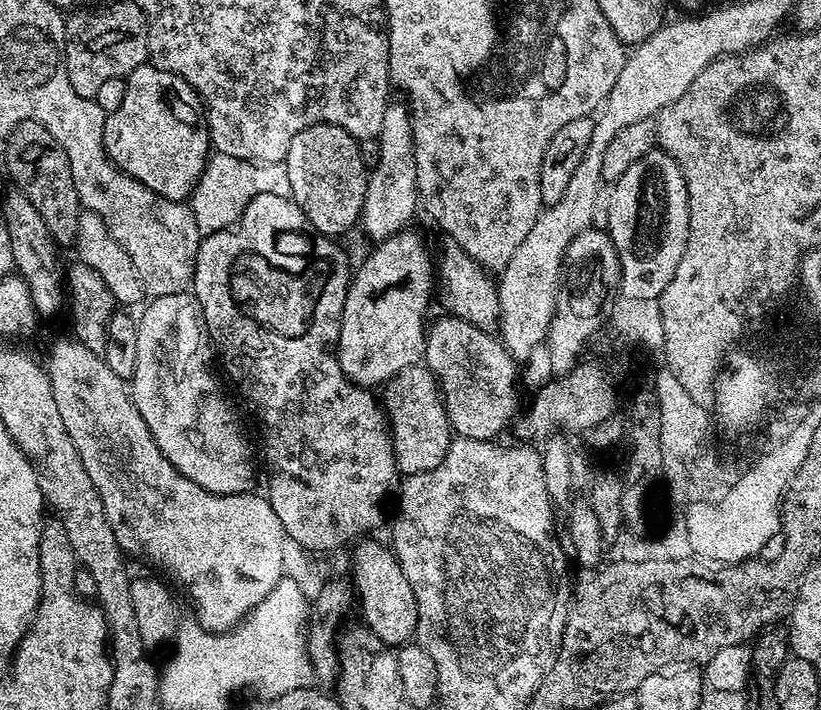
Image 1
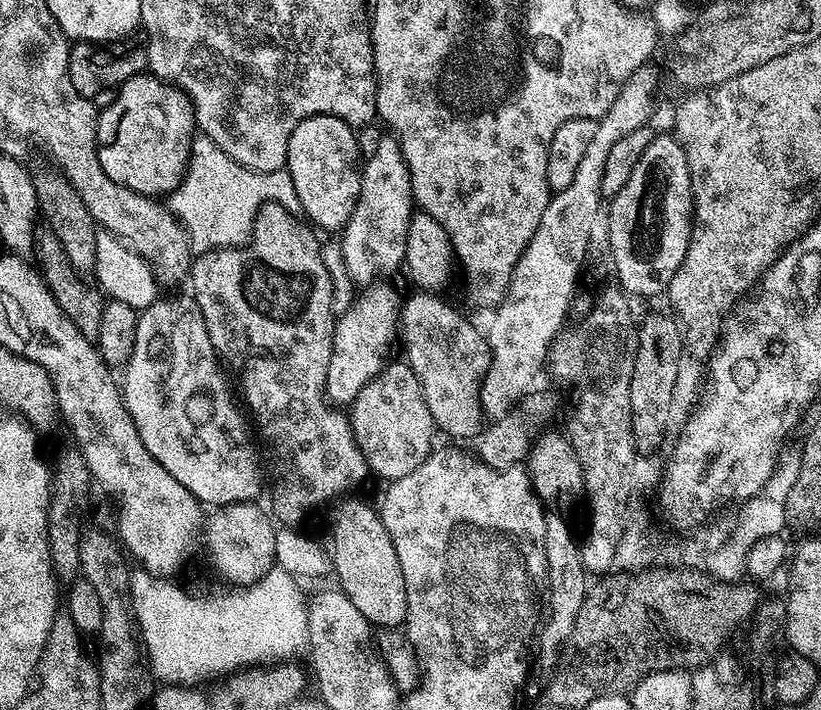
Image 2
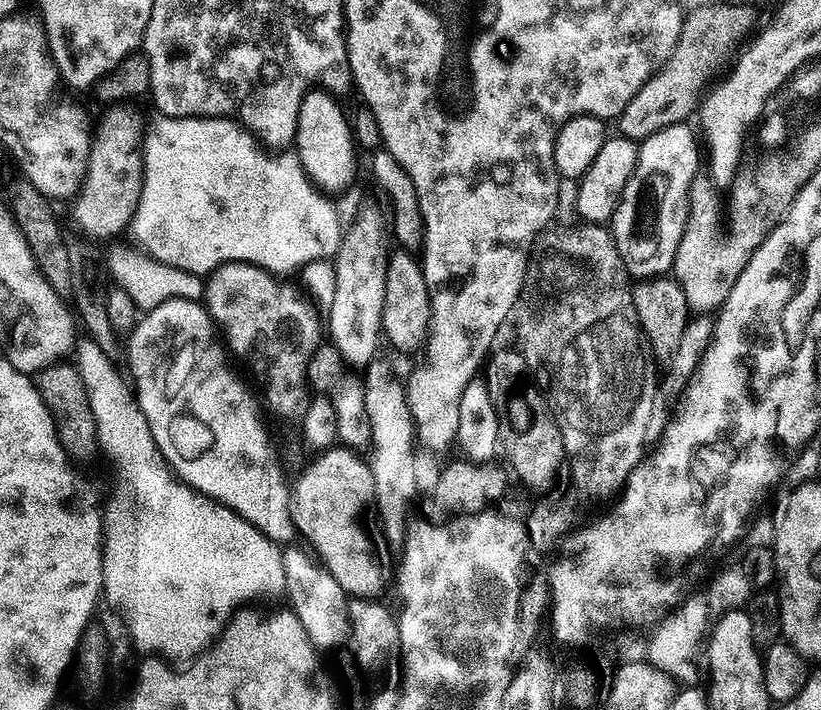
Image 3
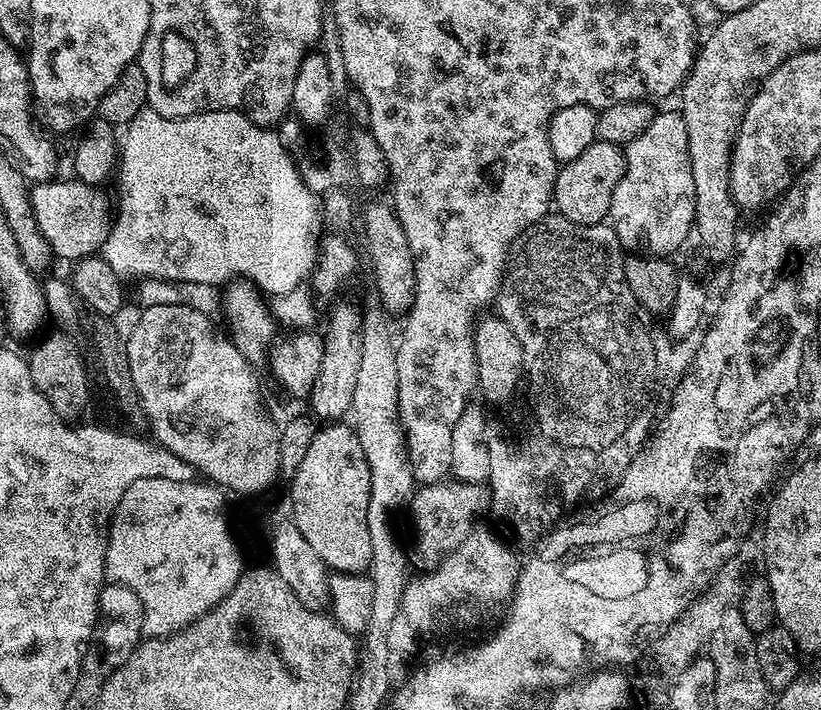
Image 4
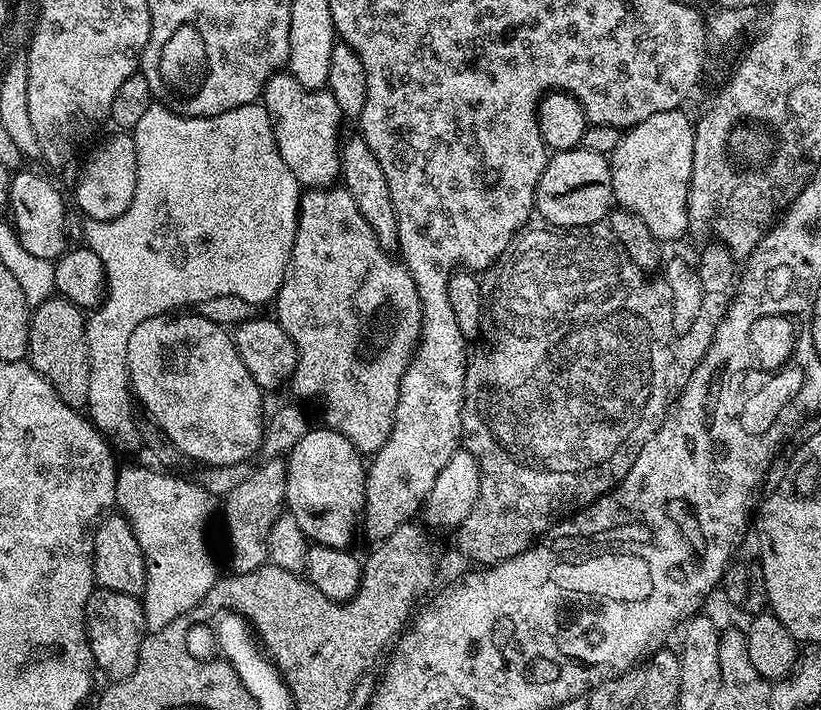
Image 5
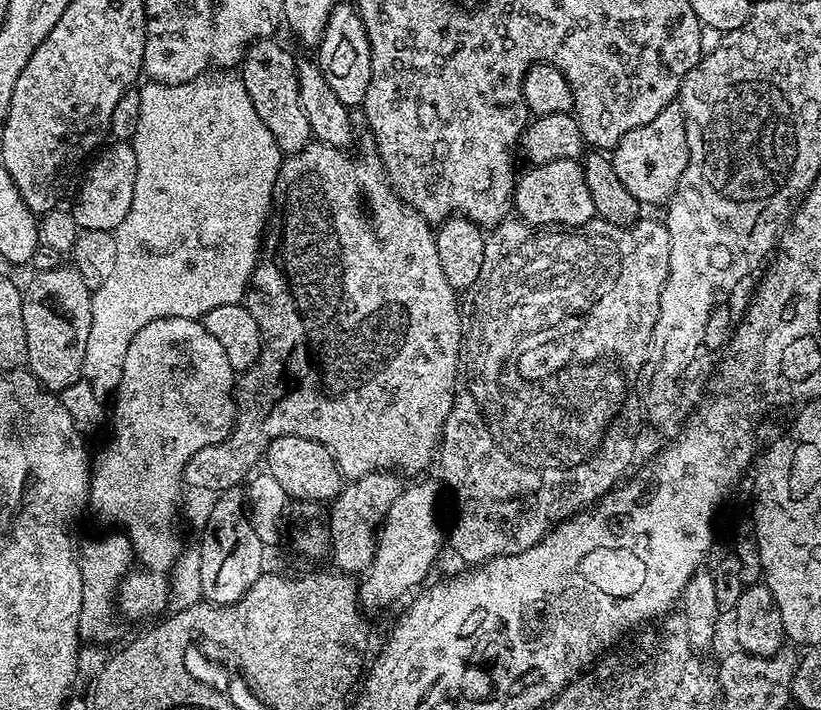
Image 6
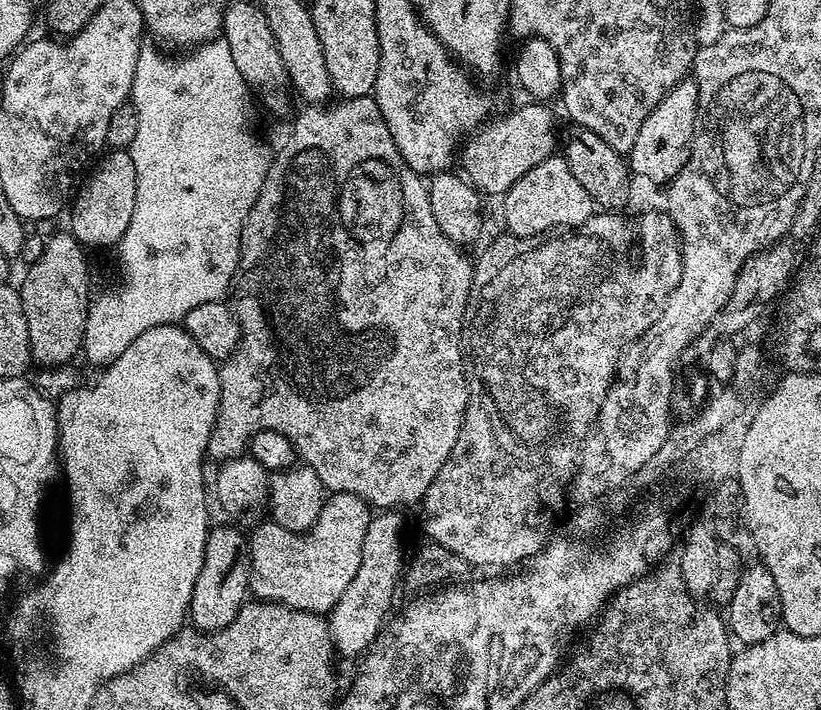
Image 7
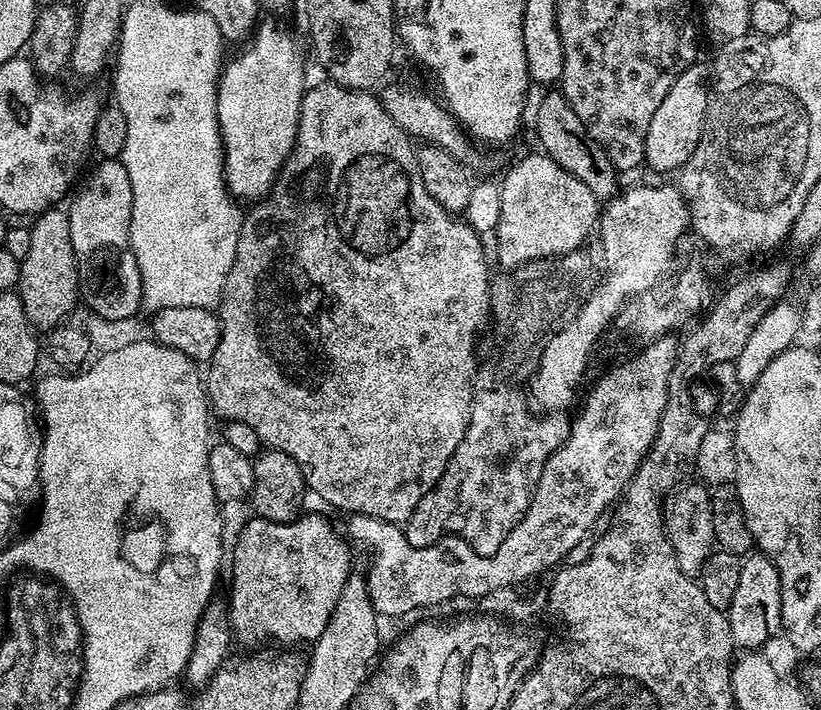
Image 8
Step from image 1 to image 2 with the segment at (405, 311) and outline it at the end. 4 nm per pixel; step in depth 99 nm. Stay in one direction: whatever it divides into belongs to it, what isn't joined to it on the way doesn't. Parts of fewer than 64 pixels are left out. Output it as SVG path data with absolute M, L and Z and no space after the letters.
M373 282L344 313L339 313L332 333L332 357L326 370L326 395L333 405L348 406L356 395L389 363L392 343L397 343L402 296L388 282Z

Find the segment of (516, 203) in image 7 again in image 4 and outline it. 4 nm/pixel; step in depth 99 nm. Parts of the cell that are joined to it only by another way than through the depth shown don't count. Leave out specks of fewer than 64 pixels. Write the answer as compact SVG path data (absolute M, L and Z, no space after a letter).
M597 139L589 148L582 150L578 158L563 165L556 173L556 185L552 191L555 211L576 224L607 221L614 186L618 186L624 173L624 153L623 147Z

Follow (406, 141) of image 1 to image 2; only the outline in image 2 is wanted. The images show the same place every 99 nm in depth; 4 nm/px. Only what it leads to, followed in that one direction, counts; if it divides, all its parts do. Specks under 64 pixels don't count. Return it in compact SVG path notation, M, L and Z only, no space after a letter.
M385 134L377 142L372 157L363 161L358 202L342 229L344 268L354 283L367 286L387 277L384 276L387 272L392 272L404 264L406 234L413 211L410 170L395 136Z

